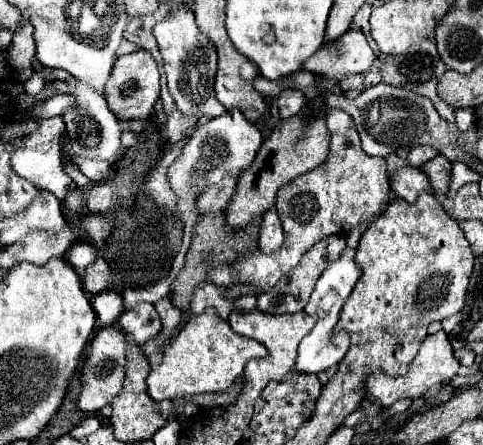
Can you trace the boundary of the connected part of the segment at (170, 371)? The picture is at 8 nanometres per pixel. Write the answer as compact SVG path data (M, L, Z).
M207 307L203 313L193 315L181 333L173 339L169 349L163 355L163 361L147 377L149 395L155 401L179 399L195 393L221 393L243 373L245 363L251 357L265 357L267 349L255 341L235 333L225 319L217 315L213 307Z

